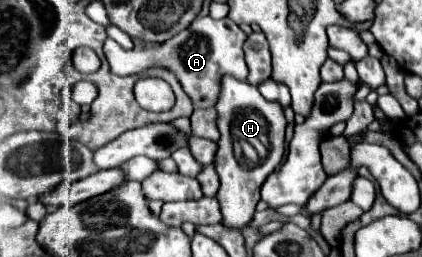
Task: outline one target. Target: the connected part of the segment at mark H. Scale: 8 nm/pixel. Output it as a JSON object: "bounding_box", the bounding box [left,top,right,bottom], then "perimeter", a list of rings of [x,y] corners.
{"bounding_box":[214,75,288,229],"perimeter":[[[222,75],[220,93],[214,109],[218,113],[218,131],[220,131],[218,151],[214,157],[214,167],[220,177],[220,189],[216,197],[222,209],[222,221],[228,227],[240,229],[254,215],[254,207],[260,201],[260,185],[278,167],[280,161],[284,163],[286,160],[288,155],[288,144],[285,144],[284,153],[286,119],[280,103],[264,99],[256,89],[256,85],[240,81],[232,75]]]}

